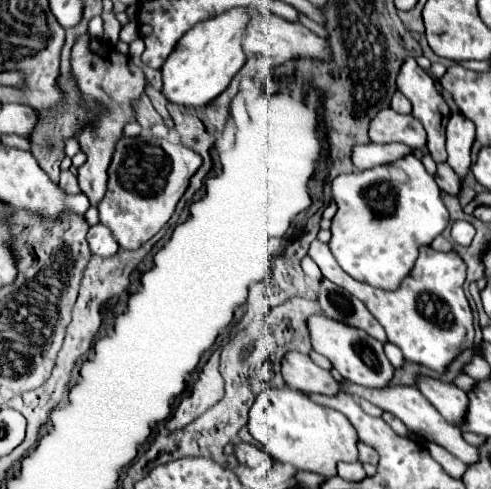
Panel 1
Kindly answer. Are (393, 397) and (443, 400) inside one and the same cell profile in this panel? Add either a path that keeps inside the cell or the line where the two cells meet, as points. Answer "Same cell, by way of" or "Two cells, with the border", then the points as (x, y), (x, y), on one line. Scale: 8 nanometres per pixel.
Two cells, with the border (417, 386), (418, 390), (430, 401), (430, 404), (434, 405), (434, 408), (444, 417), (446, 422), (461, 427)

